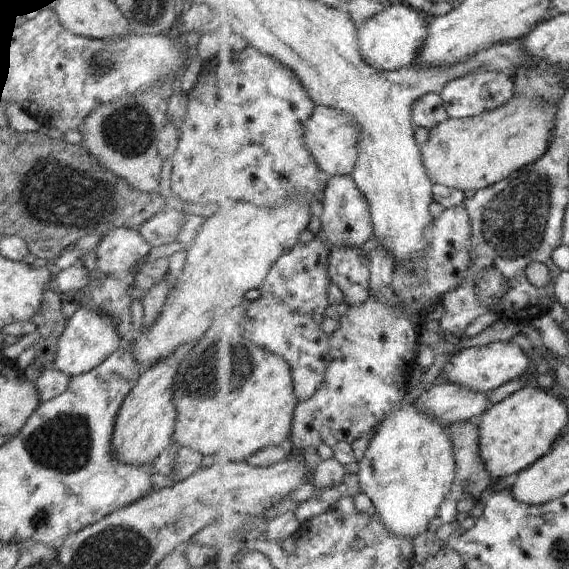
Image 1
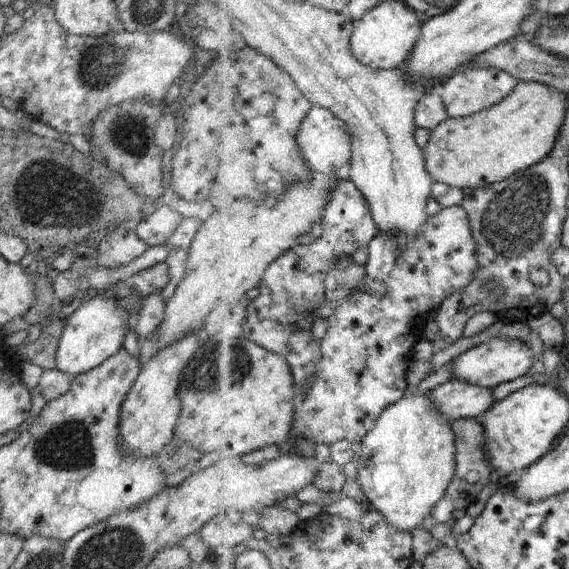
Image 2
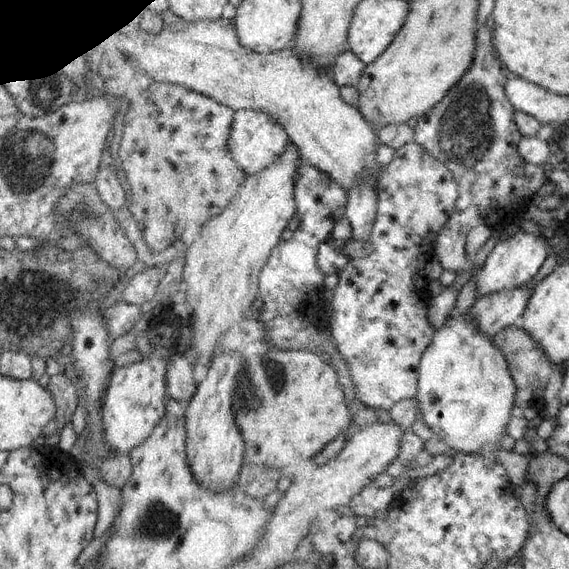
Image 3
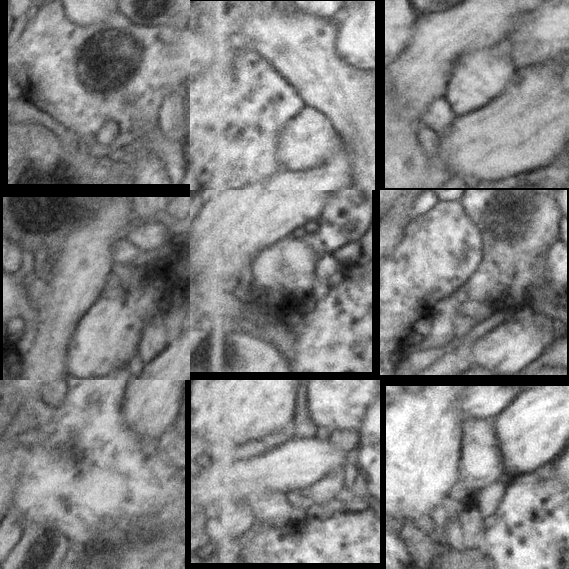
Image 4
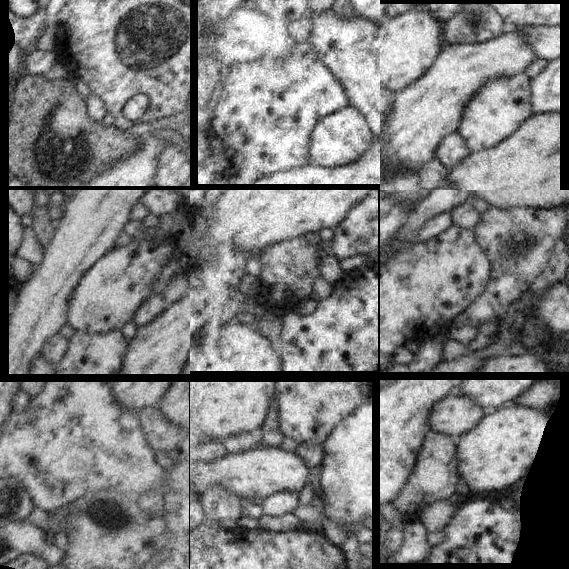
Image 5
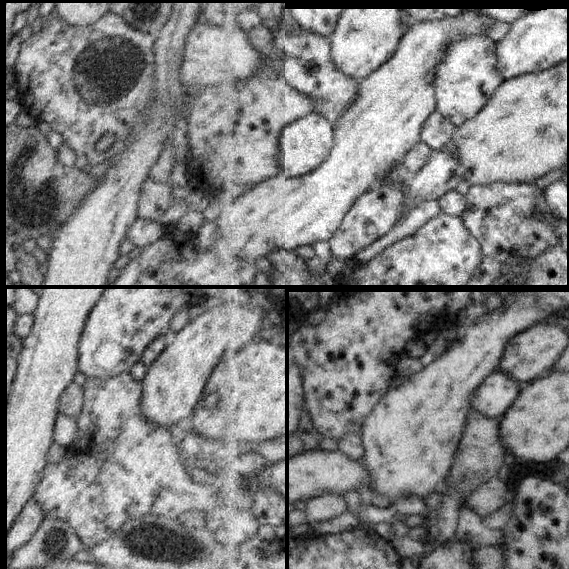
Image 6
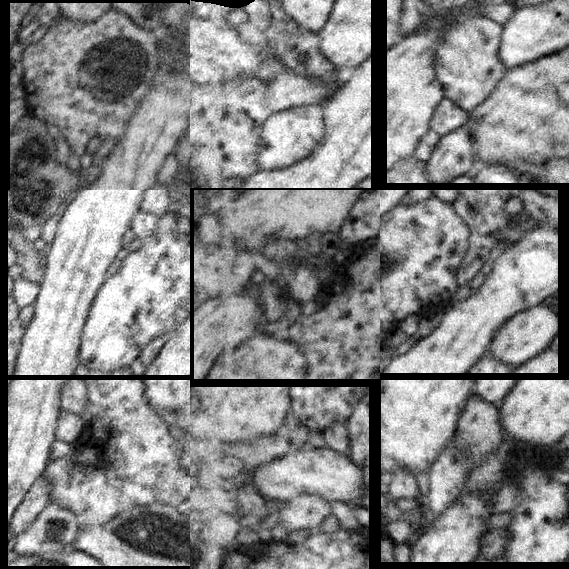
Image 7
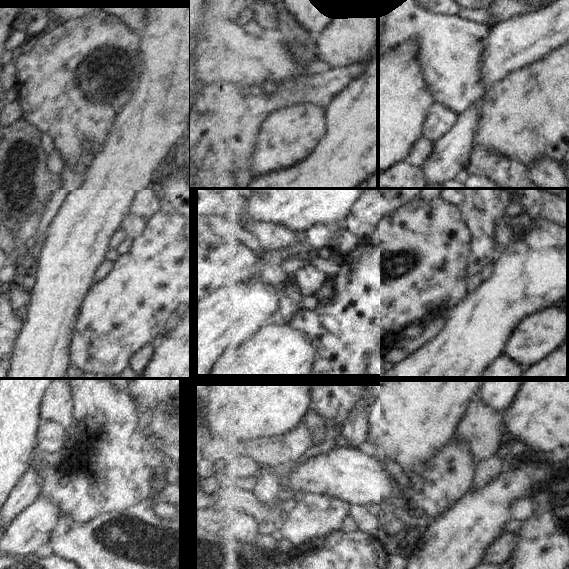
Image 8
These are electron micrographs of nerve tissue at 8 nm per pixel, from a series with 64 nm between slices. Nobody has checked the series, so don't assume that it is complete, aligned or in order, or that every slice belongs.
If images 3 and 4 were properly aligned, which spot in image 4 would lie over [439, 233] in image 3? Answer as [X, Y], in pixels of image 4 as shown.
[445, 296]

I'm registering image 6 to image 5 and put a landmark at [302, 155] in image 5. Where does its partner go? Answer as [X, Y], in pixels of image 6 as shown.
[278, 164]

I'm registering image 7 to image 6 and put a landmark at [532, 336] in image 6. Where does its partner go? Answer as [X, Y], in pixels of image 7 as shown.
[517, 323]

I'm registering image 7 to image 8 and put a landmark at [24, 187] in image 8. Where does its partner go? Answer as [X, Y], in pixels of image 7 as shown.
[34, 182]

